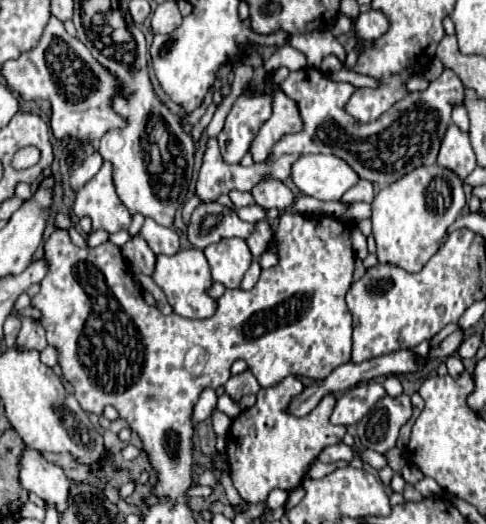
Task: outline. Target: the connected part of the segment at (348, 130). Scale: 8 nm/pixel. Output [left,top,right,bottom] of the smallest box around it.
[197,67,463,201]

